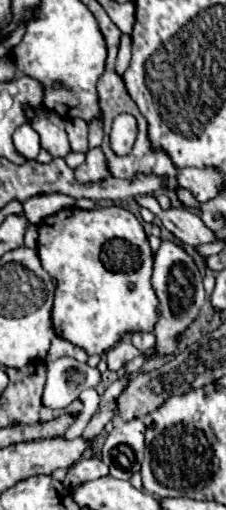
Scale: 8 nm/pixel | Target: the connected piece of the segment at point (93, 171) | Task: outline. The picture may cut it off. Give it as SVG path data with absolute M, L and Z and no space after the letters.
M90 149L86 153L86 161L74 169L76 171L76 179L80 183L92 183L92 181L100 181L102 177L108 177L110 171L108 171L108 163L106 163L106 157L102 153L102 149Z

